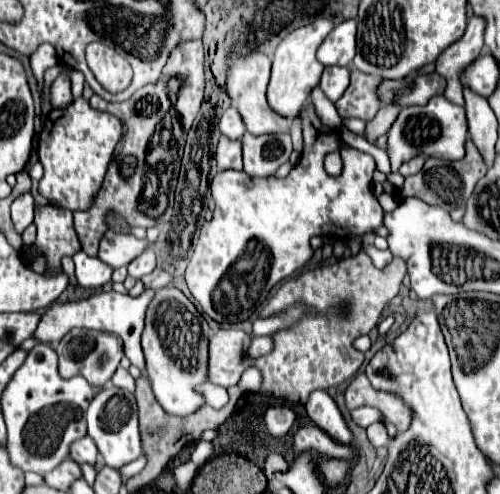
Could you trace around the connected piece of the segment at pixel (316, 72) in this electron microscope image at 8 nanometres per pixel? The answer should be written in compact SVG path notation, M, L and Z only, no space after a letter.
M318 19L310 25L304 25L296 31L292 31L286 39L282 39L282 43L278 45L276 53L274 53L274 61L272 61L272 77L268 83L268 105L276 109L278 115L294 119L302 105L308 101L310 91L318 85L320 75L324 71L324 67L316 61L316 49L320 47L320 43L326 39L326 35L332 31L334 23L328 19Z

